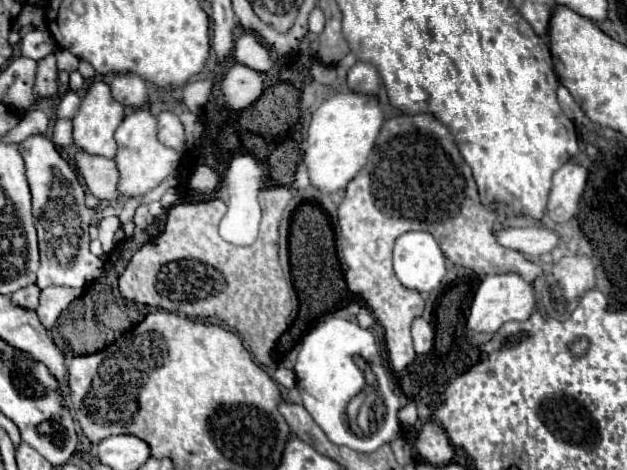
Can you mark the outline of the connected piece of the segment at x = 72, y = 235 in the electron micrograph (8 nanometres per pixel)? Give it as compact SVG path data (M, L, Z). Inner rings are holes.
M30 135L18 145L18 153L24 159L28 185L32 191L32 211L36 217L36 231L40 243L40 269L36 285L46 287L76 287L84 289L88 283L102 275L102 261L90 253L88 225L92 209L84 205L84 189L78 183L76 173L60 157L56 145L44 135Z

